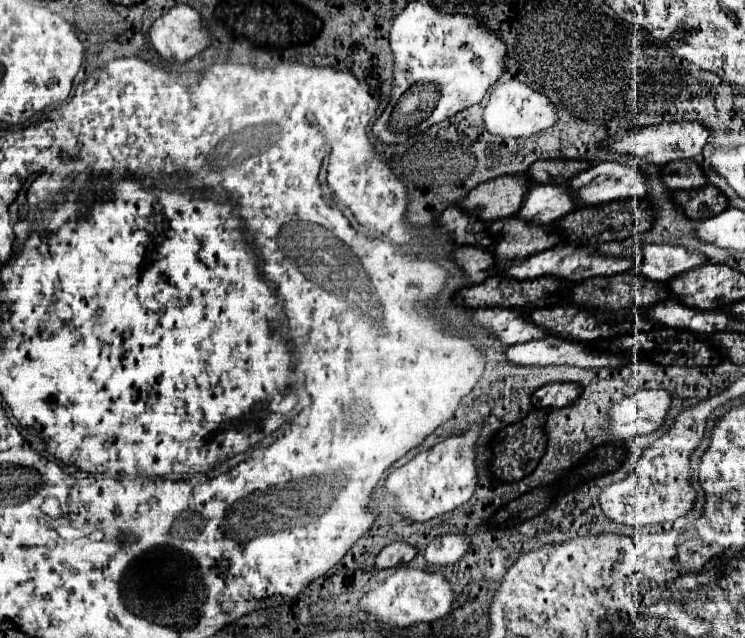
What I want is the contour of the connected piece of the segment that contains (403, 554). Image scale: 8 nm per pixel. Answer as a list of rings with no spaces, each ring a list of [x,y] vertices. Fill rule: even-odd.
[[[397,541],[397,543],[391,543],[387,545],[379,555],[377,555],[377,561],[375,565],[379,569],[387,569],[387,567],[397,567],[399,563],[401,565],[407,565],[409,561],[413,561],[417,555],[417,547],[409,545],[409,543],[403,543],[403,541]]]

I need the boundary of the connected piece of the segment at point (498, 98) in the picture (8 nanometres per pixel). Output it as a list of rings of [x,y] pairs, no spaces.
[[[507,81],[507,83],[497,83],[491,91],[491,101],[485,107],[485,127],[503,137],[525,137],[525,133],[539,133],[541,129],[549,129],[557,123],[557,107],[553,101],[539,93],[533,91],[529,85],[521,81]]]

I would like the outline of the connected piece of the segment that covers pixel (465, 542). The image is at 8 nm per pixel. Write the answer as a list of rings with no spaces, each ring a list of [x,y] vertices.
[[[449,533],[443,537],[433,539],[427,549],[425,549],[425,559],[429,565],[453,565],[455,561],[459,561],[467,551],[469,551],[469,539],[463,539],[463,533]]]

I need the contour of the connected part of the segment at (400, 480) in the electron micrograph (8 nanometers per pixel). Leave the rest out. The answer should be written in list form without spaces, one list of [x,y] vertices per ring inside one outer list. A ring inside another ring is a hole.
[[[485,421],[473,423],[463,435],[453,435],[443,441],[439,441],[429,451],[419,453],[415,459],[411,459],[407,465],[395,469],[385,489],[397,497],[397,513],[411,521],[427,521],[437,515],[449,513],[455,507],[463,505],[471,499],[475,487],[477,487],[477,451],[475,445],[479,441],[479,435],[485,427]]]

